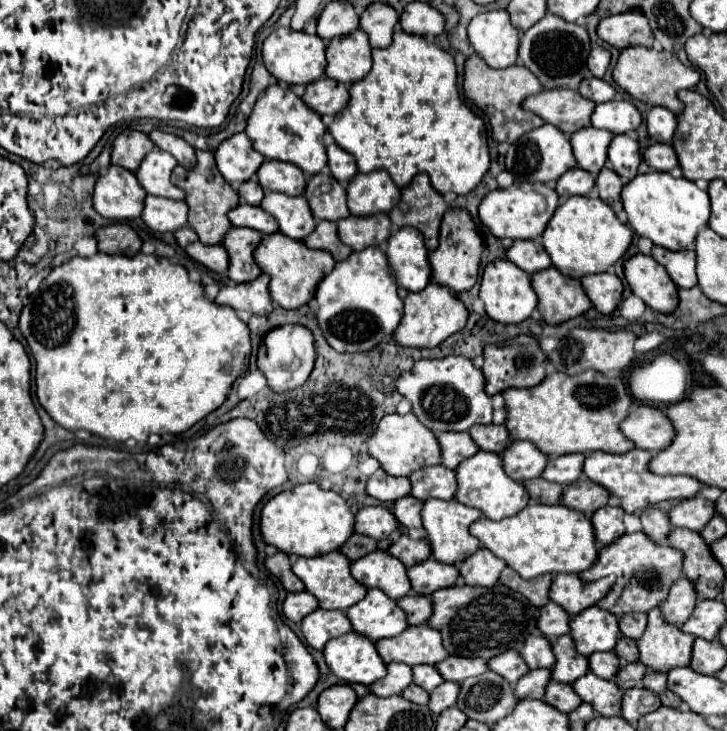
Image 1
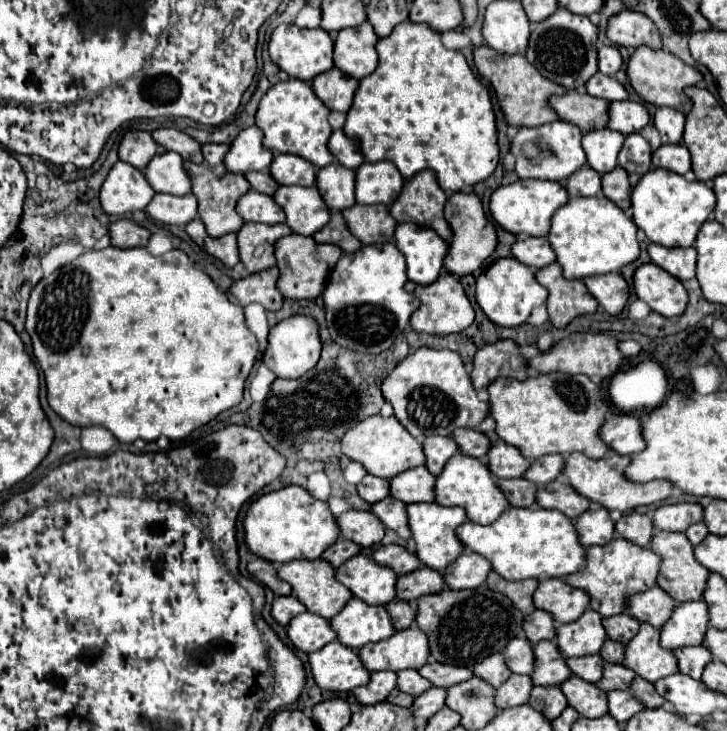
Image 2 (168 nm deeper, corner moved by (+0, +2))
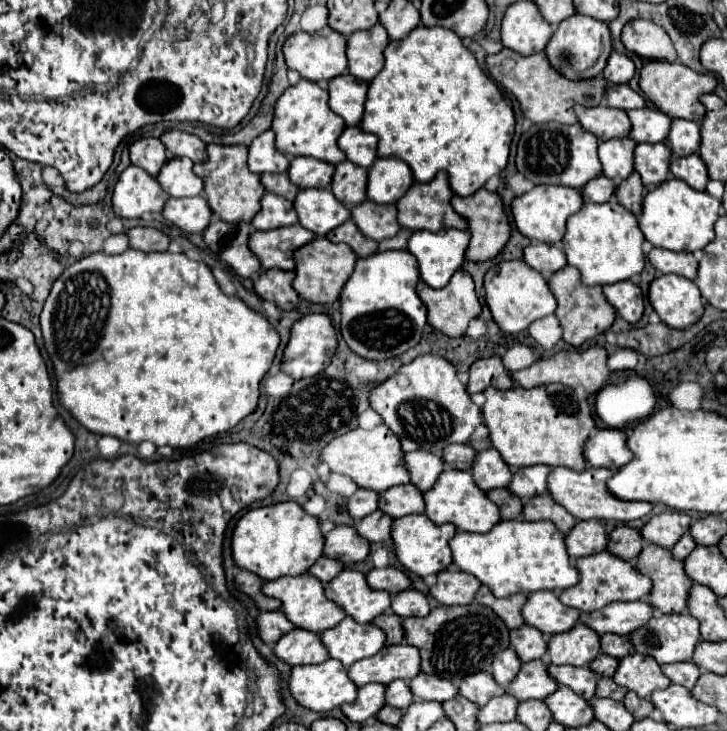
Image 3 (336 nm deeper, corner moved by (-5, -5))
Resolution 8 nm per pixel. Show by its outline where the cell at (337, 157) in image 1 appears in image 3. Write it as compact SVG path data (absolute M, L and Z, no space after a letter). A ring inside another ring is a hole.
M347 126L343 134L337 140L339 148L345 152L347 160L361 166L369 168L375 162L375 148L377 148L377 136L363 132L359 126Z

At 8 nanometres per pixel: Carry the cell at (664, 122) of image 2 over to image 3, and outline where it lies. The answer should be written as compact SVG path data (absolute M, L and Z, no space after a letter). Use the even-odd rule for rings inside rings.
M673 118L671 130L667 134L667 146L675 156L689 156L695 154L699 148L701 136L699 136L699 124L691 120Z

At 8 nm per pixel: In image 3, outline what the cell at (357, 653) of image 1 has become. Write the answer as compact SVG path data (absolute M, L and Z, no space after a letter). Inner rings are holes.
M329 658L327 662L321 662L321 664L295 666L291 672L291 678L289 678L289 688L301 706L315 710L315 712L329 712L345 702L353 702L357 698L357 690L359 690L353 684L353 680L349 680L347 668L339 660L333 660L333 658Z

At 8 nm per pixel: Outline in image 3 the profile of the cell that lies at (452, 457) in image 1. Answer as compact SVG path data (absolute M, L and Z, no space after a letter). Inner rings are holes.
M409 452L405 454L405 462L411 472L411 484L415 484L423 492L427 492L435 484L445 468L441 456L433 452Z

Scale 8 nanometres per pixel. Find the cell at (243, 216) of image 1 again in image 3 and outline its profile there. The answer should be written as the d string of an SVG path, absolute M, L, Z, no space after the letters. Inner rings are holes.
M267 192L261 198L261 210L253 218L253 226L257 230L273 230L293 224L297 224L297 212L293 210L293 204L281 196Z

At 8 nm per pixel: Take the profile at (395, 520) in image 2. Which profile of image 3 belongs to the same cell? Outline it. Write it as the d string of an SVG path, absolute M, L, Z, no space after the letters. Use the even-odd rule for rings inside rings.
M381 510L365 516L355 524L357 532L367 538L369 542L383 542L389 540L389 524L393 524L391 516L385 516Z

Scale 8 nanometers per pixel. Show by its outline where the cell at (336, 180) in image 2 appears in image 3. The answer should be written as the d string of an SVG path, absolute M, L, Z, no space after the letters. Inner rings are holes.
M347 160L335 166L335 174L331 180L331 192L347 208L365 202L365 186L367 186L367 170L365 168L359 168Z

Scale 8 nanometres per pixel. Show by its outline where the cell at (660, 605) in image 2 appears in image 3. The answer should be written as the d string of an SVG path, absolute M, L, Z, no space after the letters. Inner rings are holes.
M645 600L635 602L613 602L597 612L591 612L589 616L581 616L579 622L591 626L595 632L605 634L631 634L641 624L647 624L655 616L655 610Z

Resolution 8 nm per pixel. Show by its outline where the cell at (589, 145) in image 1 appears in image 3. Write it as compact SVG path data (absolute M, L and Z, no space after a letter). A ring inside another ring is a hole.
M613 138L599 142L599 160L603 164L603 174L609 180L625 180L633 172L633 148L631 138Z

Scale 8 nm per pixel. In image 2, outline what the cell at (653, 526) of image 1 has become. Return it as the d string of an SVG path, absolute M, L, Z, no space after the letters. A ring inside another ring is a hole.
M626 513L616 523L616 533L638 547L646 547L648 541L652 539L654 525L652 525L650 517L642 515L642 513Z

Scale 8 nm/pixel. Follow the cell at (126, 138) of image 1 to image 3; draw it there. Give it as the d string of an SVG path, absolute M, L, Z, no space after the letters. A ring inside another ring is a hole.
M139 138L131 144L131 164L143 168L151 176L157 176L161 166L165 164L165 146L159 138Z

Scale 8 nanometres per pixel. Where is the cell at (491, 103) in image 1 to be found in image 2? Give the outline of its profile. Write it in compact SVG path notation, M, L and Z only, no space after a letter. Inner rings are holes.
M476 47L474 49L474 65L476 65L478 73L496 91L508 125L536 127L536 125L542 125L542 123L558 119L558 115L550 107L548 99L554 93L568 93L568 89L562 89L558 83L548 81L546 77L542 77L540 71L532 63L528 63L528 59L524 55L508 55L508 59L498 57L498 63L494 63L492 57L496 57L496 53L490 47Z

